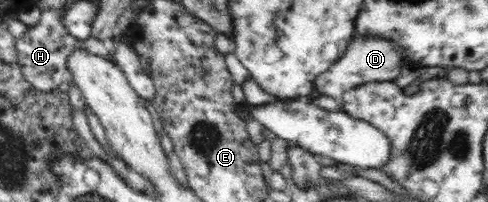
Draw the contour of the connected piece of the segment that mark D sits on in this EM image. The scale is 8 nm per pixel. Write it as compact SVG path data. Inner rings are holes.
M382 37L355 38L348 45L343 57L340 57L339 61L335 61L325 73L321 73L315 78L313 81L315 94L341 99L346 91L358 85L369 82L393 81L399 77L402 66L402 49L392 41L387 41Z

